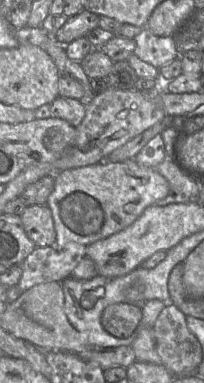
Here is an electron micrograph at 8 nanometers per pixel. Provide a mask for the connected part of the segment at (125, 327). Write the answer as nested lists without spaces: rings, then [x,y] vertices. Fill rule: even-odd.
[[[121,302],[111,304],[104,309],[101,324],[108,333],[123,339],[133,334],[141,319],[141,305]]]

